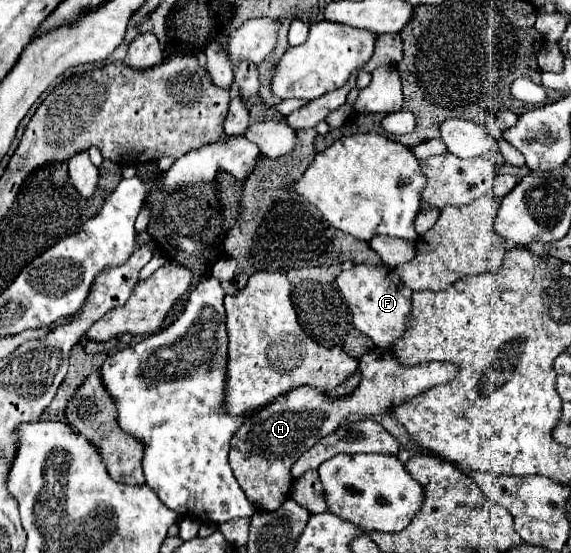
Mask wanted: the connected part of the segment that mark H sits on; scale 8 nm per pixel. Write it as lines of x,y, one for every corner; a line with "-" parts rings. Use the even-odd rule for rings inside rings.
370,350
360,358
360,384
348,396
334,398
314,386
298,386
278,398
266,410
258,410
246,418
238,434
230,442
230,466
244,494
262,510
276,510
292,488
290,468
324,436
336,432
352,414
366,418
390,412
394,406
412,400
434,386
448,384
458,374
458,366
450,362
428,362
420,366
404,366
390,350

